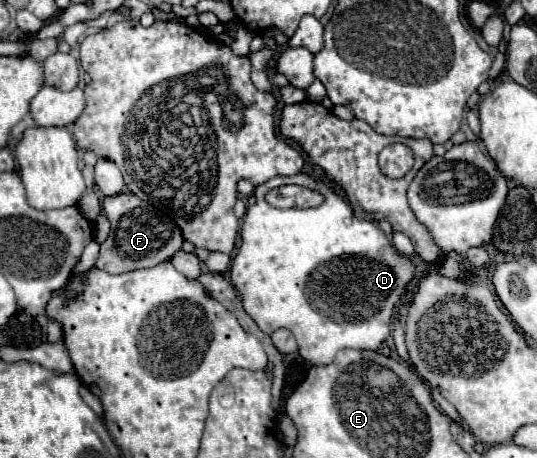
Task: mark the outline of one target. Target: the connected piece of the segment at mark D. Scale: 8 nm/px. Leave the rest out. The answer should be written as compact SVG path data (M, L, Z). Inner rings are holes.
M305 173L293 175L293 177L273 177L273 179L269 179L267 183L259 185L259 187L255 189L255 199L257 199L257 203L255 203L253 207L249 207L247 213L245 213L245 217L243 217L241 245L239 245L239 249L237 249L237 255L235 255L233 261L231 261L231 271L229 271L229 273L231 273L231 283L237 285L237 291L241 293L243 309L253 317L253 321L259 325L259 329L261 329L263 333L267 333L267 335L271 335L271 333L277 331L277 329L287 329L287 331L291 331L293 337L297 339L301 357L303 357L307 363L311 363L311 365L329 365L329 363L333 363L337 351L341 351L341 349L377 351L377 349L385 343L385 339L391 335L393 309L399 305L399 301L401 301L401 297L403 297L403 293L405 293L405 289L407 289L407 283L415 277L415 263L413 263L409 257L401 255L373 221L369 221L369 219L359 219L359 217L353 213L351 205L349 205L345 199L341 199L341 197L333 191L333 187L327 185L327 183L323 183L321 179L313 179L313 177L305 175ZM299 181L305 181L307 187L321 191L323 197L325 197L325 203L319 205L319 207L313 207L313 209L275 209L275 207L271 207L271 205L265 201L265 187L279 187L279 185L287 185L287 183L299 185Z

